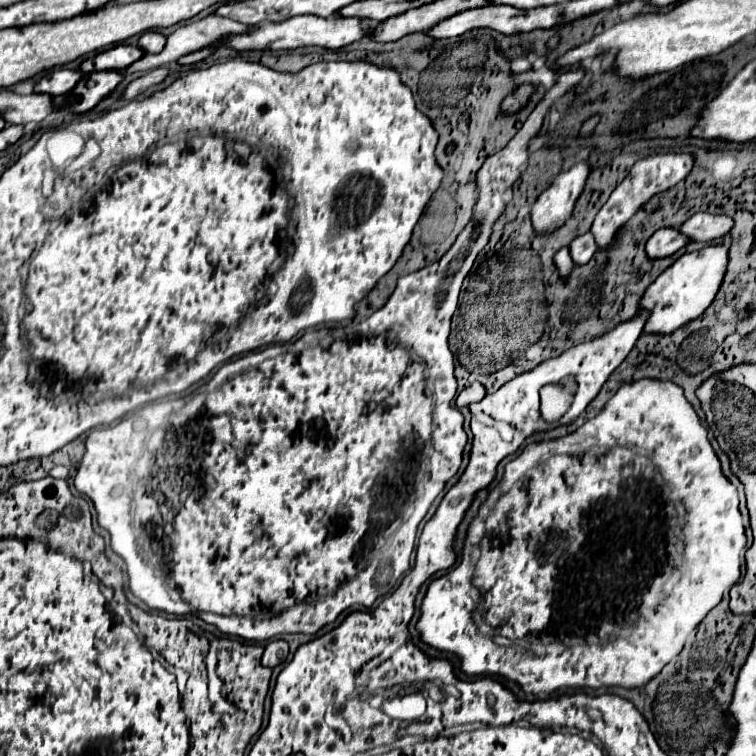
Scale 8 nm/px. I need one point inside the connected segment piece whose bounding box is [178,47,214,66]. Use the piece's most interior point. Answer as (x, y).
(197, 56)

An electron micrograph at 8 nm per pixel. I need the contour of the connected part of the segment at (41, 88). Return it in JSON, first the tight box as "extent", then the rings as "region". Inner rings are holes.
{"extent":[35,69,81,95],"region":[[[55,69],[51,73],[47,73],[37,85],[35,85],[35,93],[47,93],[47,95],[63,95],[67,91],[71,91],[77,81],[81,79],[81,71],[73,71],[73,69]]]}

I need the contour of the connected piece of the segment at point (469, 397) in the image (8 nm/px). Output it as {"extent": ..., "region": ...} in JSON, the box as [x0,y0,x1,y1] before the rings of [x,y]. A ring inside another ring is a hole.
{"extent":[457,383,485,407],"region":[[[473,383],[469,387],[465,387],[459,397],[457,397],[457,407],[467,407],[475,401],[481,401],[485,397],[485,387],[481,383]]]}

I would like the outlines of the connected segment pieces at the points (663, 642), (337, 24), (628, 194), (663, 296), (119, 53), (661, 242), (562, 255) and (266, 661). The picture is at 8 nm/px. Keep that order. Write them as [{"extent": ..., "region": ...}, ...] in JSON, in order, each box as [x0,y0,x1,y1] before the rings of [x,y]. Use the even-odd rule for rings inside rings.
[{"extent":[417,379,747,697],"region":[[[641,379],[641,381],[635,381],[635,383],[627,383],[627,385],[621,385],[619,387],[619,391],[609,399],[609,403],[605,405],[605,409],[595,417],[595,419],[591,419],[585,427],[581,427],[581,429],[577,429],[575,433],[571,433],[571,435],[565,435],[565,437],[561,437],[561,439],[555,439],[555,441],[545,441],[545,443],[539,443],[539,445],[531,445],[531,447],[527,447],[521,455],[519,455],[525,463],[527,463],[527,467],[533,467],[533,463],[537,463],[533,469],[529,469],[527,473],[525,473],[525,477],[519,481],[519,483],[515,483],[513,485],[513,489],[511,491],[507,491],[507,487],[503,487],[501,485],[501,481],[499,484],[493,488],[486,500],[482,503],[479,508],[477,515],[474,520],[471,522],[468,532],[467,539],[465,539],[465,547],[463,547],[463,561],[459,563],[459,565],[455,565],[451,571],[447,571],[441,579],[435,579],[431,585],[429,585],[429,591],[427,591],[427,595],[425,595],[425,599],[423,599],[423,605],[421,605],[421,619],[419,619],[419,623],[417,623],[417,631],[421,633],[421,639],[427,643],[427,645],[431,645],[431,647],[435,647],[435,649],[443,649],[443,651],[451,651],[451,653],[455,653],[455,655],[459,655],[461,657],[461,669],[467,673],[467,675],[503,675],[503,677],[507,677],[507,679],[513,679],[513,681],[517,681],[519,685],[521,685],[521,689],[527,693],[527,695],[537,695],[537,697],[545,697],[545,695],[551,695],[551,693],[555,693],[555,691],[561,691],[561,687],[591,687],[591,689],[599,689],[599,687],[643,687],[651,677],[655,677],[673,657],[677,657],[679,653],[681,653],[681,649],[683,649],[683,645],[685,645],[685,641],[687,641],[687,635],[703,621],[703,617],[715,607],[715,605],[719,605],[719,601],[721,601],[721,597],[723,597],[723,593],[725,591],[729,591],[737,581],[739,581],[739,577],[741,577],[741,555],[745,553],[745,549],[747,549],[747,537],[745,537],[745,527],[743,527],[743,521],[741,521],[741,513],[739,513],[739,495],[737,495],[737,489],[725,479],[725,475],[721,473],[721,463],[719,463],[719,459],[717,459],[717,455],[715,455],[715,451],[713,451],[713,447],[711,447],[711,443],[709,443],[709,439],[707,439],[707,429],[701,425],[701,421],[699,421],[699,417],[697,417],[697,413],[695,413],[695,409],[689,405],[689,401],[683,397],[683,391],[681,391],[681,387],[677,387],[675,383],[671,383],[671,381],[653,381],[653,379]],[[613,443],[633,443],[633,445],[625,445],[625,447],[613,447]],[[557,447],[565,447],[565,455],[553,455],[553,451],[557,451]],[[637,451],[645,451],[643,455],[647,457],[647,459],[651,459],[651,463],[657,467],[657,472],[654,476],[660,477],[658,479],[657,484],[653,483],[653,479],[651,477],[645,477],[641,471],[637,473],[637,469],[635,469],[635,463],[633,461],[637,461]],[[673,491],[673,497],[675,499],[679,499],[681,503],[683,503],[683,507],[685,507],[685,525],[683,525],[683,557],[685,557],[685,561],[683,561],[683,565],[679,567],[679,563],[681,561],[671,561],[669,559],[669,555],[667,555],[667,541],[669,541],[669,537],[665,535],[665,527],[663,527],[663,521],[665,521],[665,517],[663,517],[663,505],[661,505],[661,495],[669,495],[670,492]],[[477,539],[481,539],[481,557],[479,557],[479,561],[477,561]],[[677,571],[681,571],[681,579],[673,585],[671,581],[675,581],[675,577],[677,577]],[[669,587],[673,587],[671,589],[671,593],[669,595],[665,595],[665,591],[669,589]],[[479,601],[481,601],[481,605],[485,607],[485,615],[483,615],[483,619],[485,619],[485,623],[489,623],[491,627],[495,627],[495,631],[497,631],[497,635],[501,635],[501,637],[505,637],[505,639],[509,639],[505,645],[499,645],[499,643],[495,643],[493,641],[493,637],[487,637],[489,635],[489,631],[487,629],[481,629],[479,627],[479,623],[475,623],[475,619],[473,619],[473,613],[475,613],[475,609],[477,609],[477,605],[479,605]]]},{"extent":[229,15,373,51],"region":[[[305,15],[305,17],[293,17],[281,23],[261,23],[255,31],[245,35],[235,35],[229,39],[229,47],[241,51],[241,49],[295,49],[305,45],[319,45],[325,49],[339,49],[345,45],[351,45],[355,41],[361,41],[369,37],[373,31],[373,23],[357,17],[317,17],[317,15]]]},{"extent":[591,153,693,251],"region":[[[659,153],[659,155],[651,155],[651,157],[637,161],[635,167],[631,169],[631,173],[625,177],[625,181],[621,185],[617,185],[617,189],[611,193],[609,201],[603,205],[603,209],[595,217],[591,233],[595,237],[597,247],[603,251],[613,247],[617,231],[639,211],[639,207],[643,207],[645,201],[649,201],[653,195],[657,195],[665,189],[671,189],[675,183],[679,183],[681,177],[685,177],[691,171],[691,167],[693,167],[691,155],[675,155],[675,153]]]},{"extent":[639,245,729,335],"region":[[[709,245],[701,251],[685,253],[681,255],[671,267],[667,267],[645,291],[645,297],[641,297],[639,311],[649,311],[649,319],[645,323],[643,333],[651,335],[671,335],[685,323],[697,319],[703,315],[703,311],[711,305],[715,299],[719,285],[723,281],[725,263],[727,263],[729,245]]]},{"extent":[81,45,145,73],"region":[[[115,45],[107,51],[101,51],[101,59],[89,59],[81,65],[81,71],[89,73],[89,71],[105,71],[105,69],[115,69],[121,71],[129,65],[133,65],[137,59],[141,59],[145,55],[145,51],[141,51],[139,47],[133,45]]]},{"extent":[647,227,691,259],"region":[[[665,227],[655,231],[655,235],[647,241],[647,255],[651,259],[661,259],[661,257],[669,257],[673,253],[677,253],[681,247],[685,247],[691,239],[687,235],[681,235],[681,231]]]},{"extent":[553,247,577,279],"region":[[[563,247],[561,251],[557,251],[555,257],[553,257],[553,263],[555,263],[555,267],[559,269],[559,275],[561,275],[561,279],[567,279],[569,275],[571,275],[571,271],[573,271],[573,267],[577,267],[575,263],[573,263],[573,259],[571,259],[571,255],[569,255],[569,247]]]},{"extent":[261,639,289,669],"region":[[[275,639],[275,641],[267,643],[265,653],[263,653],[263,657],[261,657],[261,665],[273,669],[273,667],[277,667],[279,663],[285,661],[287,653],[289,653],[289,645],[287,645],[285,641],[281,641],[281,639]]]}]

